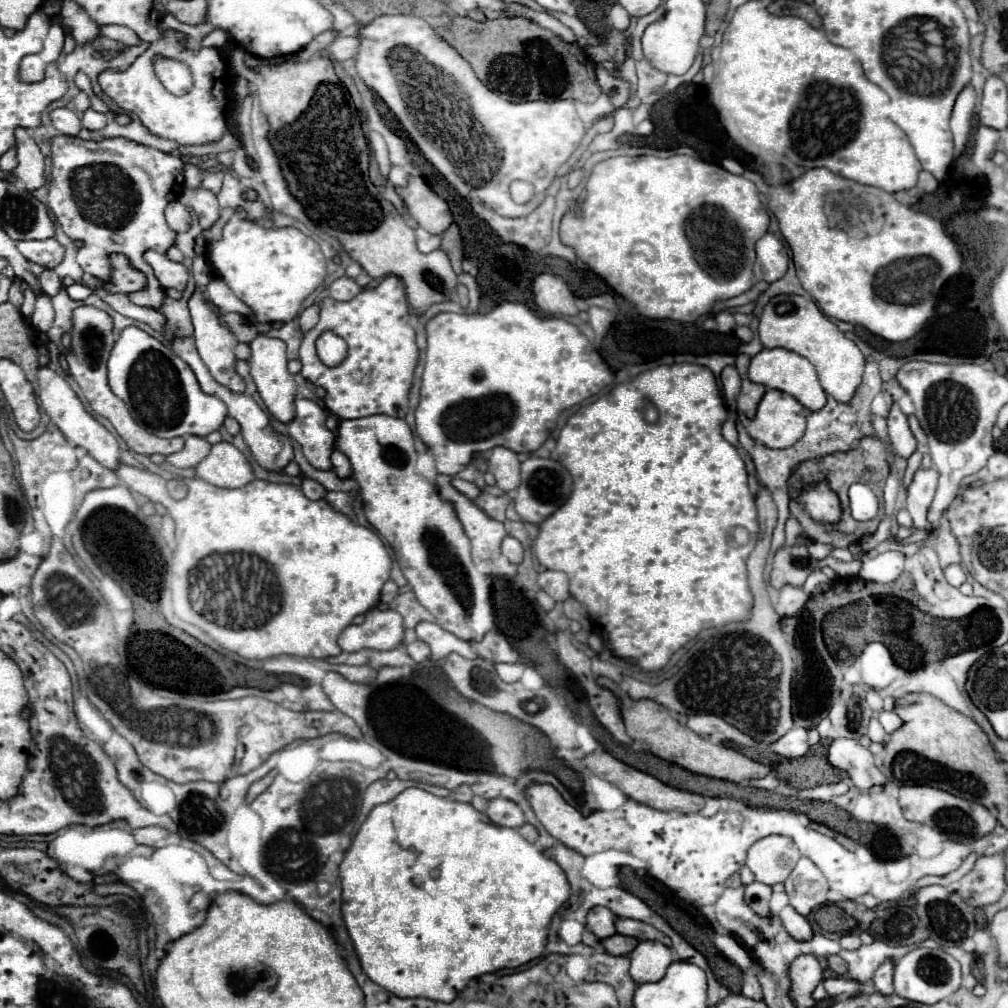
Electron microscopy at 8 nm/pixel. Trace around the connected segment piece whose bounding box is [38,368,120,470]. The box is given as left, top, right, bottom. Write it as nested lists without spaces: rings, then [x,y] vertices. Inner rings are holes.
[[[40,368],[38,370],[38,398],[40,398],[40,404],[42,404],[44,412],[60,428],[60,432],[66,436],[66,440],[70,440],[72,444],[88,450],[88,454],[92,458],[96,458],[106,468],[114,470],[120,464],[120,460],[118,460],[120,448],[118,448],[118,440],[114,438],[114,434],[110,434],[98,420],[94,420],[86,412],[84,404],[80,402],[76,392],[70,388],[70,384],[62,376],[52,372],[50,368]]]

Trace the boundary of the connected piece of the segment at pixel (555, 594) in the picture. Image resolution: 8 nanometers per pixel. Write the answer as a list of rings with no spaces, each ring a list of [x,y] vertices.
[[[544,570],[538,576],[538,586],[546,594],[550,594],[554,600],[566,600],[566,598],[570,598],[570,592],[568,592],[568,576],[564,572]]]

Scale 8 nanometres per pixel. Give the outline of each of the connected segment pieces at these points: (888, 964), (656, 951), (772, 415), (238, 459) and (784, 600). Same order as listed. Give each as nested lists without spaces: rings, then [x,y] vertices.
[[[886,960],[874,974],[874,984],[880,994],[894,994],[892,986],[892,972],[894,972],[894,960]]]
[[[644,940],[632,950],[630,960],[632,960],[630,966],[632,980],[636,984],[646,984],[658,982],[666,974],[666,968],[672,964],[672,954],[670,948],[666,948],[662,942]]]
[[[766,390],[754,418],[740,420],[746,432],[768,448],[796,444],[806,428],[804,406],[780,390]]]
[[[218,442],[212,452],[194,468],[196,476],[222,488],[240,488],[254,480],[244,454],[230,442]]]
[[[784,586],[780,590],[780,600],[776,604],[776,612],[782,618],[792,618],[796,616],[808,602],[808,594],[802,588],[794,588],[794,586]]]

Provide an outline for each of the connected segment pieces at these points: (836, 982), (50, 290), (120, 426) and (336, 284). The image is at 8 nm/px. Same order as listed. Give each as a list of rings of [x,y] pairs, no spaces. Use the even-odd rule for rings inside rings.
[[[828,978],[824,980],[824,988],[832,998],[852,998],[862,994],[862,984],[852,978]]]
[[[44,270],[44,272],[38,276],[38,282],[40,282],[42,290],[44,290],[48,296],[54,296],[54,294],[60,290],[60,278],[54,274],[54,270]]]
[[[82,304],[82,306],[78,306],[72,312],[70,338],[72,338],[72,342],[70,342],[70,350],[66,354],[66,360],[68,360],[68,368],[70,368],[72,378],[78,382],[78,386],[84,392],[86,400],[90,402],[92,410],[96,414],[104,416],[106,420],[110,420],[110,424],[116,428],[116,432],[122,436],[122,440],[128,444],[128,448],[138,452],[138,454],[174,454],[174,452],[180,452],[180,448],[184,448],[184,440],[182,438],[164,440],[164,438],[152,436],[148,430],[140,428],[134,422],[134,418],[130,416],[126,404],[110,390],[106,362],[108,362],[108,356],[110,356],[112,346],[116,342],[112,318],[104,310],[98,310],[94,306]]]
[[[342,276],[338,280],[334,280],[330,286],[328,286],[328,294],[334,298],[334,300],[352,300],[356,294],[360,292],[360,286],[348,278],[348,276]]]

